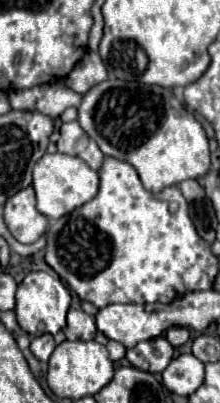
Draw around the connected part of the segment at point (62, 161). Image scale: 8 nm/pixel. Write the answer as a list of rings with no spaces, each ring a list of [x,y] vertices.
[[[61,152],[45,154],[33,168],[33,188],[37,194],[37,210],[49,218],[61,218],[97,194],[99,174],[77,156],[67,156]]]

